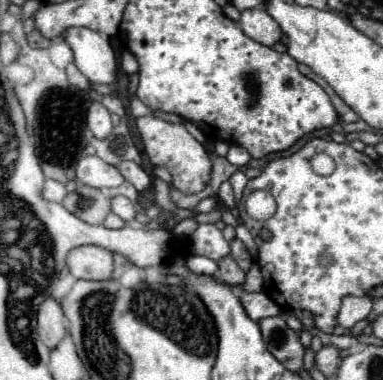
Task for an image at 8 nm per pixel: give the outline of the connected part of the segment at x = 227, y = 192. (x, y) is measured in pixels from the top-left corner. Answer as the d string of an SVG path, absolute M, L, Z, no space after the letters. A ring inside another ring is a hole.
M225 181L225 183L219 187L217 197L219 197L221 203L225 203L227 207L235 207L235 195L233 195L233 187L231 187L229 181Z

